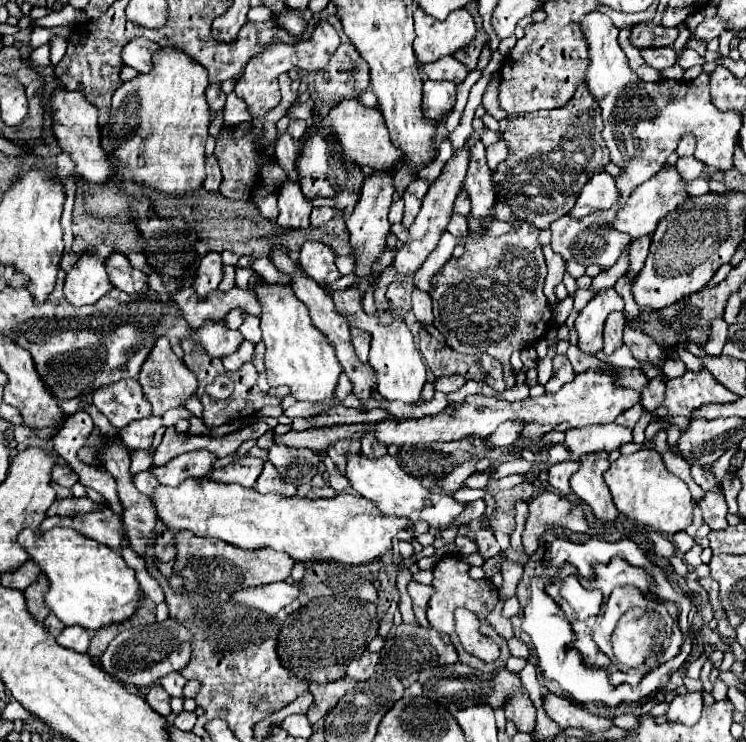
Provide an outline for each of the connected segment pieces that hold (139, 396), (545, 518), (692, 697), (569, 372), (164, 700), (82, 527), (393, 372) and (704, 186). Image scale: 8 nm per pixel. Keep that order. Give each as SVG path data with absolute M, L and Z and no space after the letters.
M122 379L114 385L96 389L92 403L110 419L116 429L122 429L132 421L150 417L150 403L144 399L142 387L136 379Z
M544 491L542 495L538 495L530 501L530 513L526 519L524 533L522 533L526 553L532 555L538 547L538 537L546 529L555 527L572 529L576 533L586 533L590 529L580 505L574 505L564 495Z
M700 693L676 695L668 709L668 721L678 721L684 725L696 725L700 719Z
M556 355L552 361L554 361L554 375L544 385L546 393L556 393L564 383L568 383L568 381L574 379L574 369L572 369L572 365L570 365L570 361L568 361L566 355Z
M154 683L152 687L150 687L150 691L148 691L148 695L146 695L146 701L152 705L152 709L156 711L156 713L160 713L162 717L168 717L170 715L170 697L168 697L168 693L162 689L162 685L160 683Z
M108 507L100 511L90 511L84 515L74 515L74 517L46 517L40 525L40 533L52 527L72 527L78 533L86 535L88 539L100 541L110 549L120 551L122 523L120 523L120 517L114 515Z
M352 285L352 287L344 289L344 291L332 291L332 301L334 301L338 313L342 313L350 321L350 325L368 331L370 337L372 337L368 363L372 365L372 369L376 373L378 393L382 397L386 397L386 399L418 403L422 387L426 383L426 365L422 361L420 351L416 349L416 343L414 343L414 337L412 337L410 329L406 327L402 317L398 317L392 311L376 311L374 315L364 313L362 293L360 293L360 289L356 285Z
M698 177L690 183L686 183L686 193L688 195L702 195L702 193L708 193L710 187L708 187L708 181L704 177Z

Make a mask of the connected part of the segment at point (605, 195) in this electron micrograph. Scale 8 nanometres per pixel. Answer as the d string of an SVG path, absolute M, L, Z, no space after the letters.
M594 173L590 181L584 185L574 209L570 211L572 217L584 217L598 209L610 209L620 197L616 181L608 173Z

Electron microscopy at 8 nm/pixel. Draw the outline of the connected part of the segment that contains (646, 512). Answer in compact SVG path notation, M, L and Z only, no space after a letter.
M640 449L626 457L620 455L604 473L604 479L612 491L614 505L622 515L668 537L678 531L684 531L692 523L694 501L690 497L690 491L682 479L678 479L666 469L658 451Z

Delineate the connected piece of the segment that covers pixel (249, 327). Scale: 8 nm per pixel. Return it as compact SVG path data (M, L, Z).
M243 310L244 322L239 327L244 339L251 341L254 345L262 340L260 321L257 316L252 316Z

